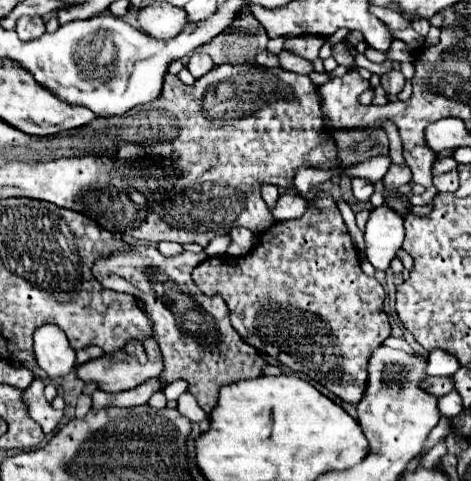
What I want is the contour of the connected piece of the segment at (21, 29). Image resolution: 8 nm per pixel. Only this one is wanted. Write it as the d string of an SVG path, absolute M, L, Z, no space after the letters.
M21 17L17 21L17 35L23 41L37 39L45 33L45 21L41 17Z

